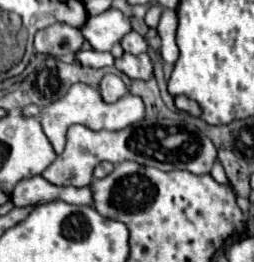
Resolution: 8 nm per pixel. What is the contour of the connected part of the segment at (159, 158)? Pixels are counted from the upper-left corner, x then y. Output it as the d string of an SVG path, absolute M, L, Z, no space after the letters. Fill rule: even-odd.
M139 120L117 132L91 132L83 126L71 126L67 130L65 150L43 170L43 178L57 186L79 184L87 186L93 180L93 170L103 160L113 164L133 160L141 166L153 166L159 170L189 170L193 174L207 174L217 160L217 148L199 130L181 120Z

